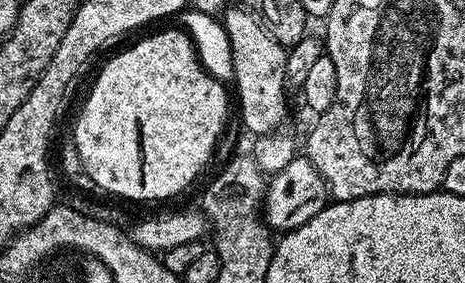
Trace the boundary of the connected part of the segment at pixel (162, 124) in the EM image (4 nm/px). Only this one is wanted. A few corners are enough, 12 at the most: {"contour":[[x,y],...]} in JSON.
{"contour":[[180,27],[101,67],[71,144],[97,190],[178,196],[228,121]]}

